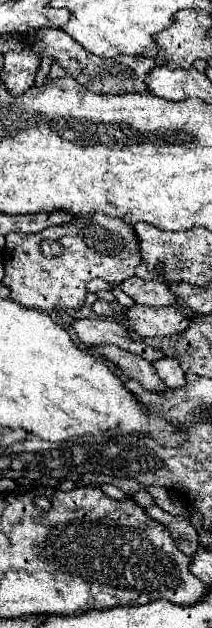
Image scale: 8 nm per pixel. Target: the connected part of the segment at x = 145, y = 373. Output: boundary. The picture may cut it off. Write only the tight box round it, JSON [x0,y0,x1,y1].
[92,346,166,392]

